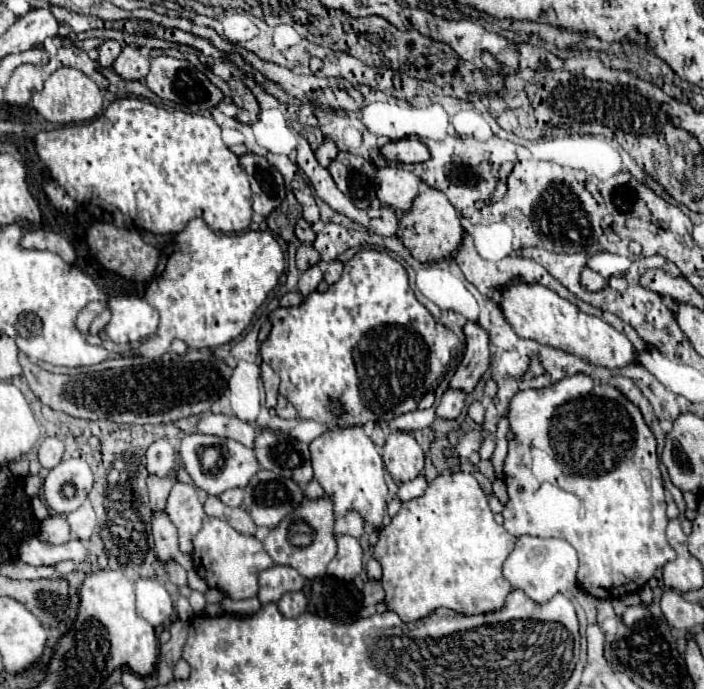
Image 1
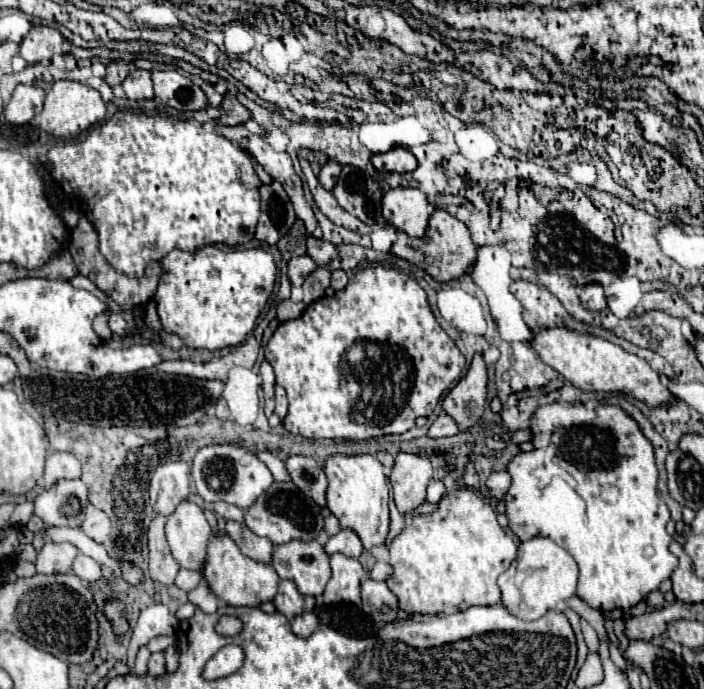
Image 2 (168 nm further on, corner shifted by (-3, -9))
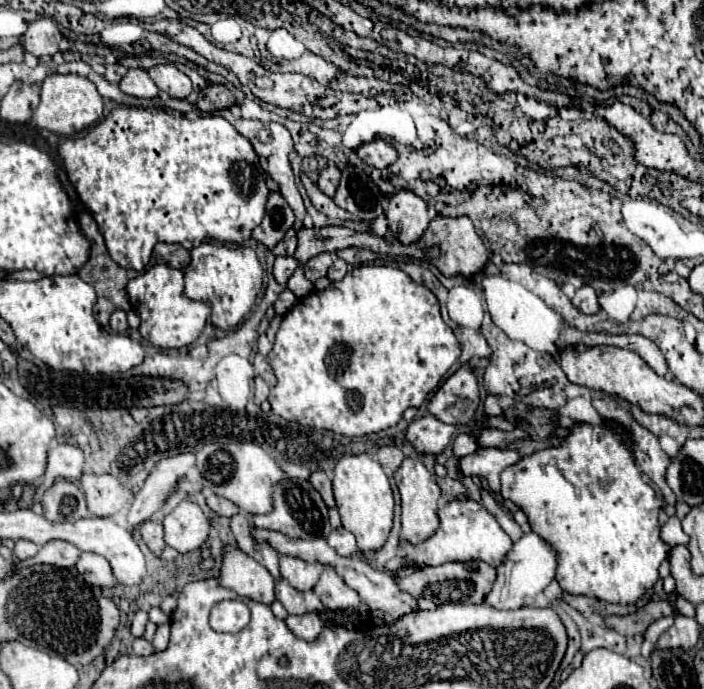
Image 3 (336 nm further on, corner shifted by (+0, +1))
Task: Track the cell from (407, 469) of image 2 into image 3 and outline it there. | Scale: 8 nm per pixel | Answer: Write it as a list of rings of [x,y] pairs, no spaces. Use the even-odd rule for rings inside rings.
[[[406,458],[402,466],[394,472],[394,482],[402,496],[402,532],[400,540],[410,544],[420,544],[428,540],[438,530],[438,500],[440,500],[440,486],[436,484],[434,476],[426,470],[420,460]]]

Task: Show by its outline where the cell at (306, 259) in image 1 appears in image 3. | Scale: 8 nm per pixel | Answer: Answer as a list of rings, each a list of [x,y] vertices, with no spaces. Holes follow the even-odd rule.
[[[278,256],[276,262],[274,262],[272,274],[274,274],[274,278],[276,278],[278,284],[286,286],[288,278],[292,276],[292,272],[294,272],[296,268],[298,268],[298,262],[296,262],[292,256]]]

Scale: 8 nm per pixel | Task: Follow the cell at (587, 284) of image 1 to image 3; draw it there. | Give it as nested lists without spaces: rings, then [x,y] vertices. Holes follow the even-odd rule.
[[[582,286],[576,296],[572,298],[572,304],[582,312],[582,314],[596,314],[600,310],[596,292],[592,286]]]

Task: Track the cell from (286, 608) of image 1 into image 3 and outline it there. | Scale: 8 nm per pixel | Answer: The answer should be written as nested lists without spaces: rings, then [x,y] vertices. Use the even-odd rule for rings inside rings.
[[[318,614],[288,616],[288,618],[286,618],[286,624],[288,624],[288,628],[290,628],[298,638],[304,638],[304,640],[310,640],[310,642],[314,642],[314,640],[320,636],[322,628],[324,628],[324,624],[322,624],[322,620],[320,620]]]

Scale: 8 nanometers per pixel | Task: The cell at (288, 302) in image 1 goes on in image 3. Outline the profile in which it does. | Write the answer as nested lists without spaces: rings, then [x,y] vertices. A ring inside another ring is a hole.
[[[286,288],[286,290],[278,296],[278,300],[276,300],[276,304],[274,304],[276,314],[286,314],[286,312],[294,306],[294,302],[296,302],[296,296]]]

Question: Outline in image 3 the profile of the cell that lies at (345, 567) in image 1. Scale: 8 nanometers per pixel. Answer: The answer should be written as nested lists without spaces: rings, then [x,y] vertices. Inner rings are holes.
[[[330,566],[324,568],[318,584],[314,586],[314,592],[328,610],[356,610],[362,606],[358,592],[350,590],[346,582]]]

